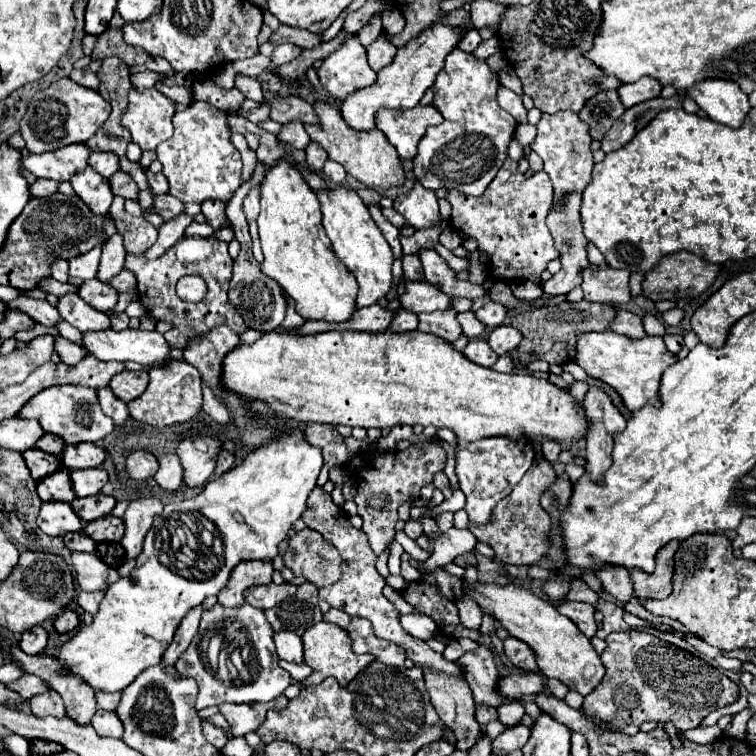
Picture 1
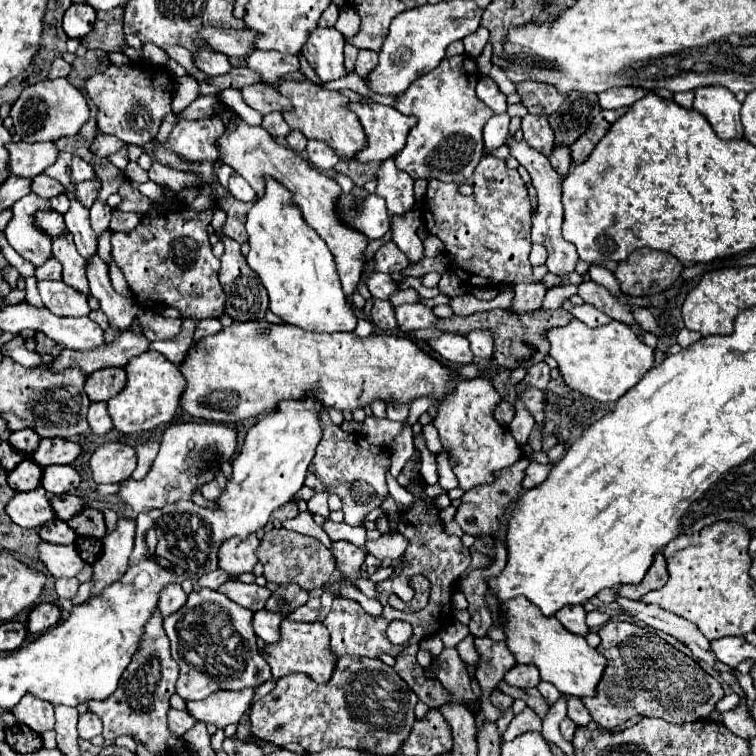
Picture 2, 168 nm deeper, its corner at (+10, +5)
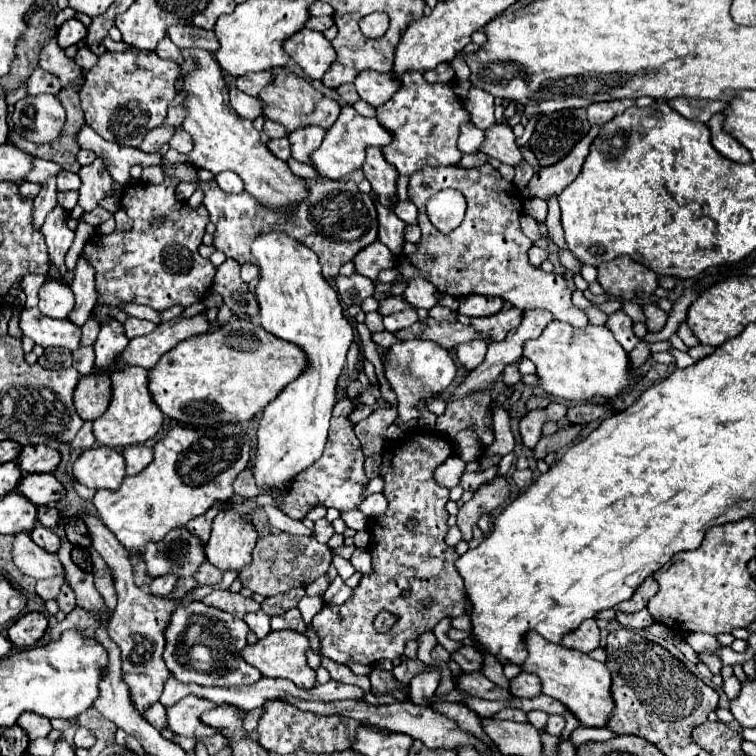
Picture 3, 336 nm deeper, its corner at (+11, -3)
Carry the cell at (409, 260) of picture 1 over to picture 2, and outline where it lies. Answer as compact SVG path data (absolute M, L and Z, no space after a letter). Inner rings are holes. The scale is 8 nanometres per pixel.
M386 242L374 256L376 260L376 270L378 272L386 272L386 274L402 274L410 262L408 258L398 250L398 246L394 246L394 242Z

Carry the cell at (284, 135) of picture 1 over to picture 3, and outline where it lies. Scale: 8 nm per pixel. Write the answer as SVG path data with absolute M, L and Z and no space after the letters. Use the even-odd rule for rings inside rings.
M265 120L263 132L265 132L269 138L283 138L283 136L287 136L285 126L281 126L281 124L277 124L277 122L271 122L271 120Z

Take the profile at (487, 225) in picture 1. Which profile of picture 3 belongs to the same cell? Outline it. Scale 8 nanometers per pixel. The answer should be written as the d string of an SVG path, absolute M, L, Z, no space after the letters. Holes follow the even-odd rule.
M491 164L477 168L457 168L425 166L409 178L409 200L417 206L417 224L421 228L421 240L415 244L417 254L397 260L397 270L405 282L413 278L423 278L431 282L437 292L449 296L471 296L471 294L489 294L499 296L513 306L525 308L543 308L549 310L555 320L569 322L575 328L585 328L589 318L585 310L579 310L571 302L571 290L565 278L559 274L547 274L541 268L535 268L527 260L527 252L533 242L521 232L519 216L523 204L519 200L517 188L503 180ZM443 188L457 188L467 200L467 212L457 230L451 234L437 232L425 216L425 202L429 196Z

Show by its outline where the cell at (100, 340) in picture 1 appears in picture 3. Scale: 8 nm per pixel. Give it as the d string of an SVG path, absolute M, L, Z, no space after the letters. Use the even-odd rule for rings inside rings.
M23 308L19 328L25 336L29 336L35 344L47 346L61 346L67 350L79 348L81 328L71 324L69 320L55 320L43 316L39 308Z

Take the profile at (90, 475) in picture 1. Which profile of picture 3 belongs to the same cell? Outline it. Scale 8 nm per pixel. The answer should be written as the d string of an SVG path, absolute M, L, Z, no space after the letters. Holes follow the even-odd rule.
M23 474L21 482L17 484L17 492L35 506L57 502L65 494L63 486L53 474Z

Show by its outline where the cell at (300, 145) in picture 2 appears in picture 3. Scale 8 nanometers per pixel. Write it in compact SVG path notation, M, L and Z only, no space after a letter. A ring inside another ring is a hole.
M277 138L277 140L269 140L267 148L281 160L289 160L291 158L291 146L287 138Z

